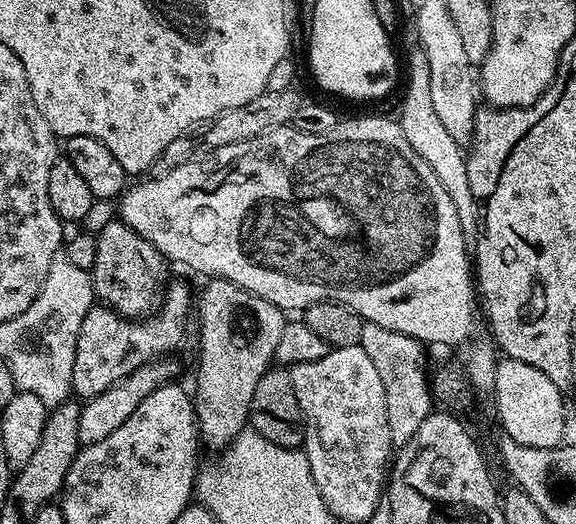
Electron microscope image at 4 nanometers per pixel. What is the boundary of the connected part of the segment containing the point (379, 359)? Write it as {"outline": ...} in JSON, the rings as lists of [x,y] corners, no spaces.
{"outline":[[[365,322],[362,328],[361,347],[367,352],[371,364],[383,380],[383,396],[387,396],[387,428],[391,428],[391,440],[394,447],[400,448],[415,436],[419,424],[427,420],[434,409],[435,399],[431,389],[430,371],[425,371],[426,347],[403,332],[391,332],[391,328],[379,328],[379,324]]]}

